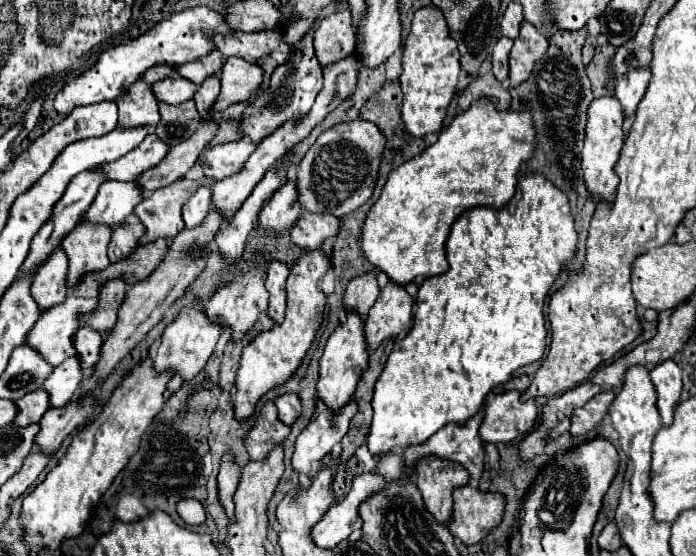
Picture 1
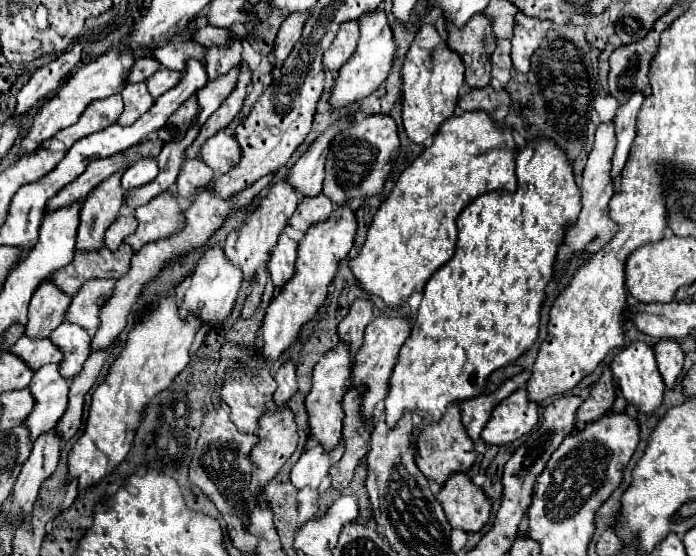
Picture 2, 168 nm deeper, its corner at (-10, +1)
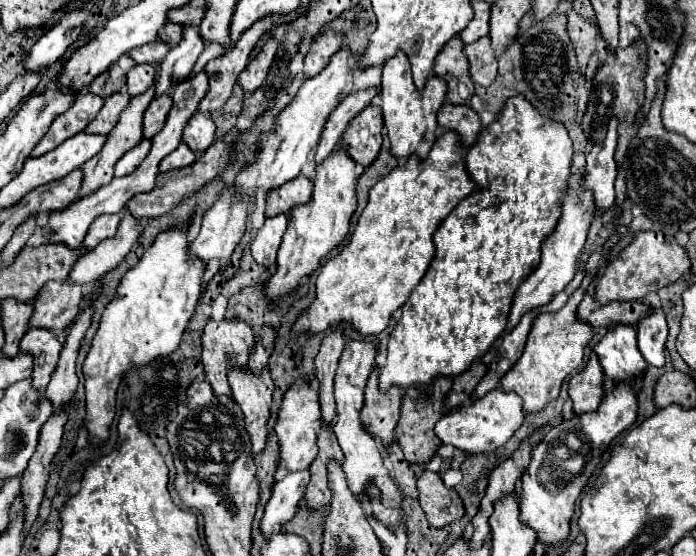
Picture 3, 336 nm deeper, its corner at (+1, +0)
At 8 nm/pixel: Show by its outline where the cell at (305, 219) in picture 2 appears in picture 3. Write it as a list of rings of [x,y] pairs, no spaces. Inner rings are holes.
[[[304,174],[296,176],[292,182],[284,182],[276,190],[268,190],[266,196],[266,216],[276,216],[276,214],[288,214],[292,206],[308,202],[312,196],[312,180],[306,178]]]

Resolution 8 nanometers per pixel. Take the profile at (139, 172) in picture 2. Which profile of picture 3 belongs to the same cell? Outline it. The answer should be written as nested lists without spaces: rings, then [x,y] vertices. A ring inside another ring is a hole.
[[[144,138],[138,146],[134,146],[132,150],[128,150],[128,152],[116,162],[116,166],[114,166],[114,176],[128,176],[128,174],[132,174],[132,172],[140,166],[140,162],[148,156],[150,146],[152,146],[152,142],[150,142],[148,138]]]

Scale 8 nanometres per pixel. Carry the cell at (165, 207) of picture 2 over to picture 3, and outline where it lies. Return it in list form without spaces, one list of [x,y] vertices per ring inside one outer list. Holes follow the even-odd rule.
[[[126,212],[114,238],[102,240],[96,248],[88,250],[84,256],[76,260],[76,264],[68,274],[68,282],[88,286],[100,280],[104,274],[114,270],[122,262],[122,258],[130,252],[132,244],[138,240],[140,232],[142,232],[140,220],[132,218],[132,214]]]

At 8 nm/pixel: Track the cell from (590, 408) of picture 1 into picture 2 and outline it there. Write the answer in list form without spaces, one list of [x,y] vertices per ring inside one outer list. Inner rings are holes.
[[[605,367],[601,379],[593,385],[589,397],[585,399],[585,403],[577,409],[577,421],[581,425],[585,423],[591,423],[591,421],[597,421],[601,419],[603,415],[609,413],[609,409],[613,407],[613,401],[615,401],[615,385],[613,385],[613,373],[611,369]]]

